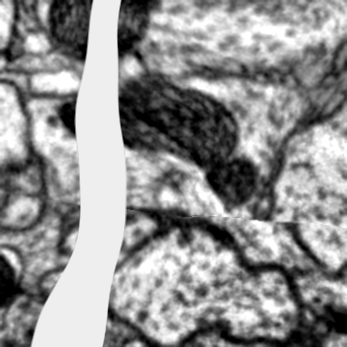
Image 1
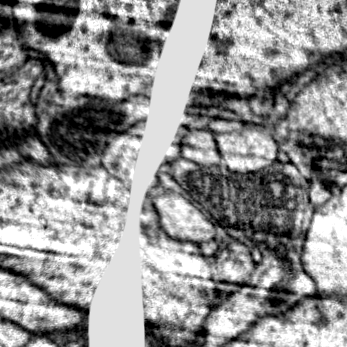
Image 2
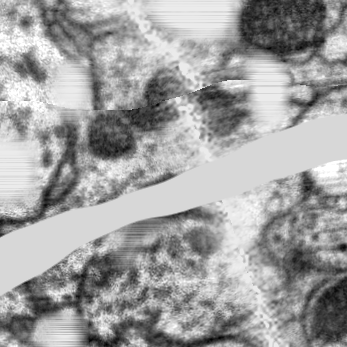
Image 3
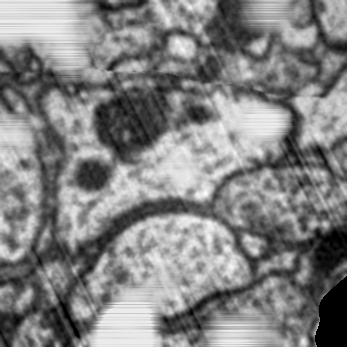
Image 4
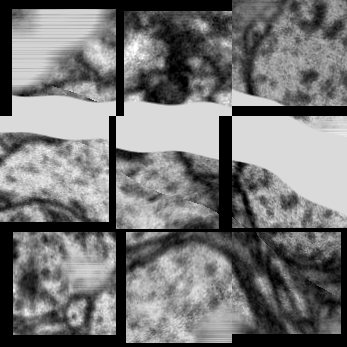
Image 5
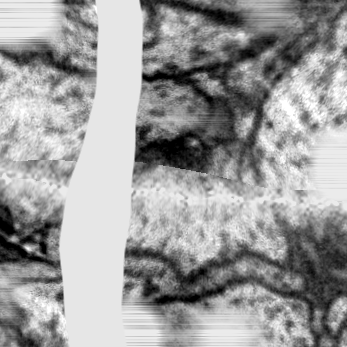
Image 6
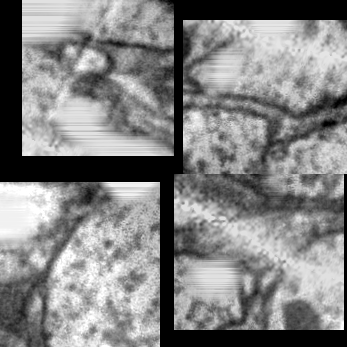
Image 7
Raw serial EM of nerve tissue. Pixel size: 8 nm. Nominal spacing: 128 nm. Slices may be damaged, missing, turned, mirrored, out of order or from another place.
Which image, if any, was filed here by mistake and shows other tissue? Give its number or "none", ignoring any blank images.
2

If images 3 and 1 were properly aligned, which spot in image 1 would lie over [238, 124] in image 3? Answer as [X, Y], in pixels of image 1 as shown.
[61, 115]

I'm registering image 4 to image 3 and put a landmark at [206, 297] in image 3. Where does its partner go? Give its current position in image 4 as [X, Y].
[179, 284]

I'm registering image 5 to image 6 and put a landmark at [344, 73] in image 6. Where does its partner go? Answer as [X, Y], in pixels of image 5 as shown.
[315, 46]

